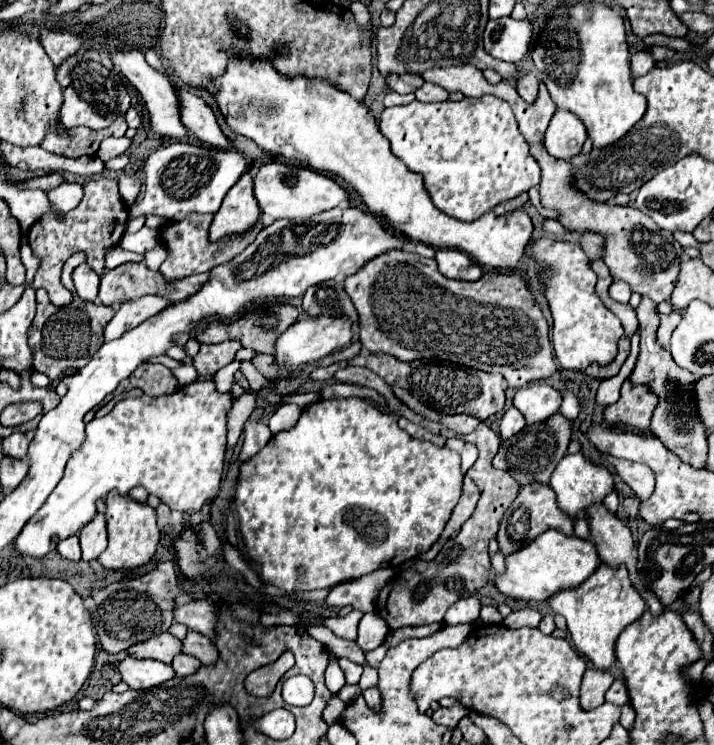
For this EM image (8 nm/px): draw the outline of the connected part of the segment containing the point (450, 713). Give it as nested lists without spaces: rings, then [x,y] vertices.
[[[456,703],[456,705],[452,705],[452,707],[440,707],[440,709],[436,709],[436,711],[432,713],[432,719],[439,725],[454,729],[466,713],[468,713],[466,707],[462,707],[460,703]]]

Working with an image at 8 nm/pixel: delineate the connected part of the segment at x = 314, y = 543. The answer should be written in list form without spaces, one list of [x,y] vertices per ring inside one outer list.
[[[348,397],[348,399],[332,399],[332,401],[318,401],[304,409],[298,423],[282,433],[276,433],[266,447],[254,455],[244,467],[240,469],[240,483],[236,487],[234,503],[236,513],[240,521],[240,533],[244,541],[244,553],[250,557],[256,565],[262,569],[262,579],[270,585],[276,585],[284,591],[312,591],[312,589],[324,589],[332,587],[356,577],[362,577],[376,569],[386,567],[398,567],[408,559],[414,559],[420,553],[426,553],[440,537],[444,525],[448,523],[460,493],[462,493],[462,479],[464,473],[460,471],[460,455],[448,447],[436,447],[430,441],[420,441],[410,437],[406,431],[398,427],[398,417],[392,413],[382,413],[376,405],[360,399],[360,397]]]

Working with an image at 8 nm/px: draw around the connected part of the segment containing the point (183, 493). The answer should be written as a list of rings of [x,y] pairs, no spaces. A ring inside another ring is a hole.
[[[198,379],[172,395],[124,399],[106,417],[92,419],[86,425],[88,437],[68,459],[62,481],[16,537],[16,551],[30,557],[54,551],[62,539],[92,521],[96,499],[104,499],[110,489],[128,495],[132,487],[142,485],[170,509],[200,511],[219,492],[226,457],[226,413],[232,401],[230,395],[214,389],[212,379]]]

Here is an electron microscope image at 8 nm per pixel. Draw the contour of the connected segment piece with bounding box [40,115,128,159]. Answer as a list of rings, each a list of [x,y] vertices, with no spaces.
[[[124,115],[118,117],[110,127],[102,131],[92,131],[88,127],[74,127],[74,129],[62,129],[60,125],[50,127],[46,137],[42,139],[40,147],[64,155],[68,158],[78,158],[81,156],[93,156],[99,149],[100,142],[109,137],[120,138],[125,135],[128,125]]]

